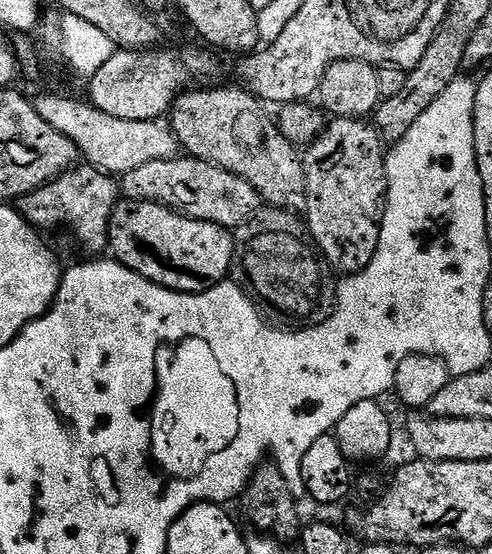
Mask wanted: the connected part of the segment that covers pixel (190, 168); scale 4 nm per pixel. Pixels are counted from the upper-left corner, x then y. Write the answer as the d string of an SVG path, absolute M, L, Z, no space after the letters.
M187 154L177 155L170 160L146 162L146 166L138 166L138 170L123 173L122 192L127 199L149 200L155 204L166 204L175 212L182 212L185 216L202 222L214 222L229 230L236 230L239 224L246 223L259 208L262 208L260 195L256 193L250 182L238 178L238 174L230 174L230 170L222 170L216 164L198 160Z

